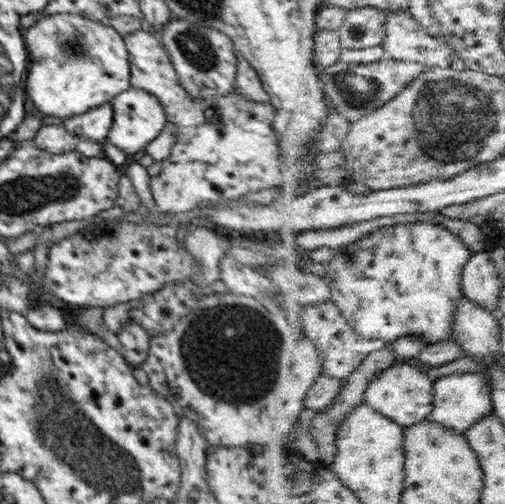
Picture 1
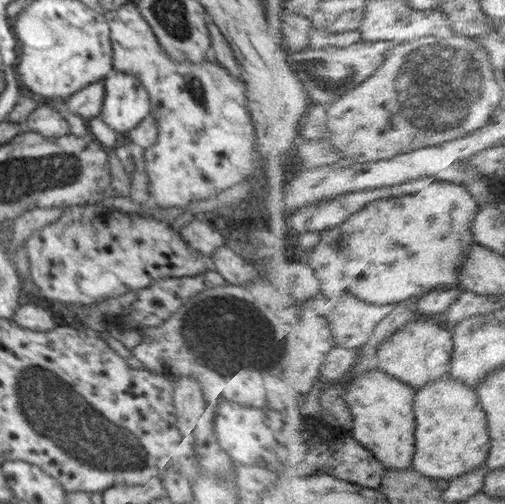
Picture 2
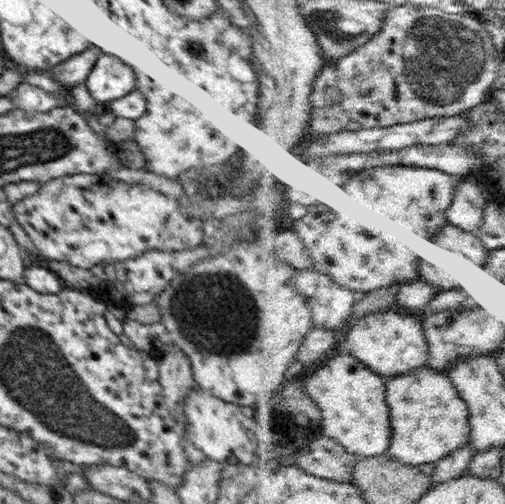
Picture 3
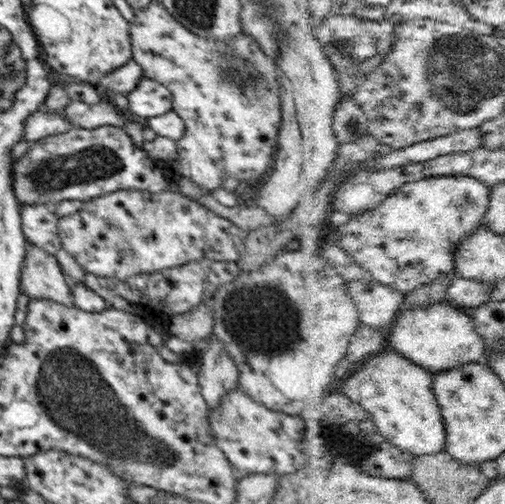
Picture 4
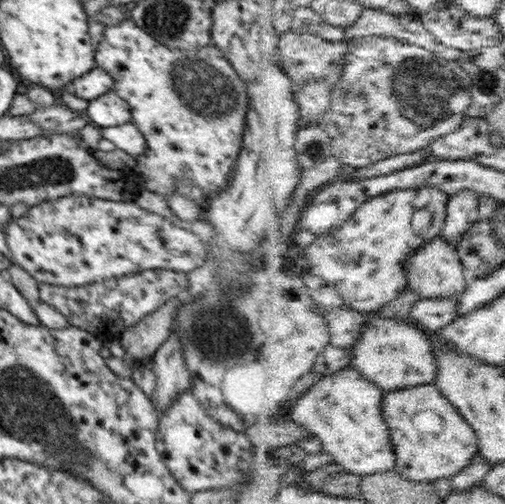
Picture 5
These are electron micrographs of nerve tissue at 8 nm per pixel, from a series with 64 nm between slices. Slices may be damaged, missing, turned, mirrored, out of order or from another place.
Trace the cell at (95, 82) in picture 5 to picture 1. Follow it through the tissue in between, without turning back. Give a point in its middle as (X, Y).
(95, 124)

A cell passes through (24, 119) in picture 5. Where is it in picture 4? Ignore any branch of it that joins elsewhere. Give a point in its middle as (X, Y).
(39, 125)

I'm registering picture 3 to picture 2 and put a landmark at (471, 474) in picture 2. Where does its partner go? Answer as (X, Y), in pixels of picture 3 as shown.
(455, 460)

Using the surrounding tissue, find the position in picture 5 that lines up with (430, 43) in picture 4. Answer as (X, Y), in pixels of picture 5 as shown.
(392, 65)

